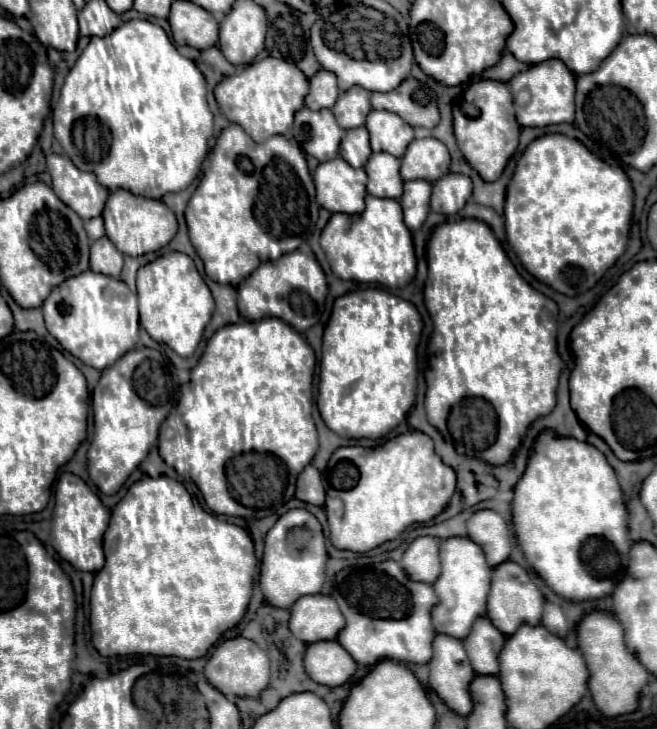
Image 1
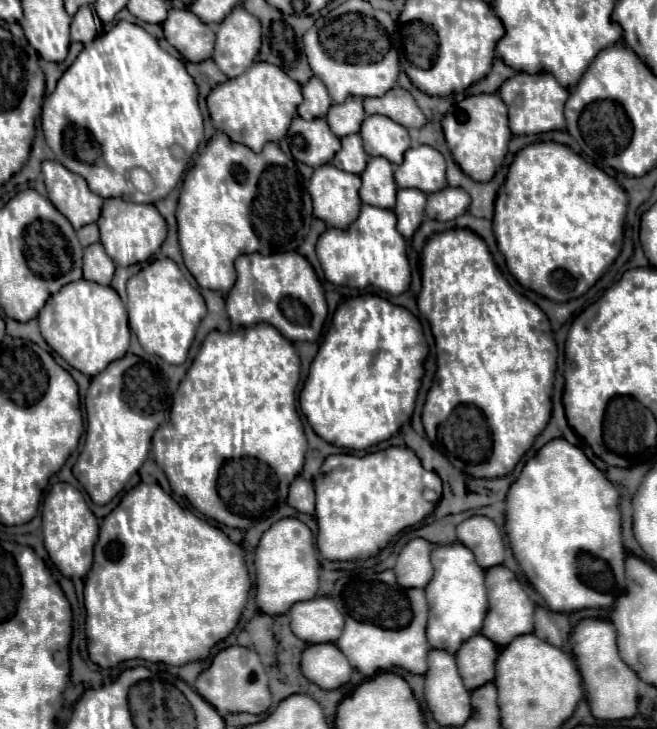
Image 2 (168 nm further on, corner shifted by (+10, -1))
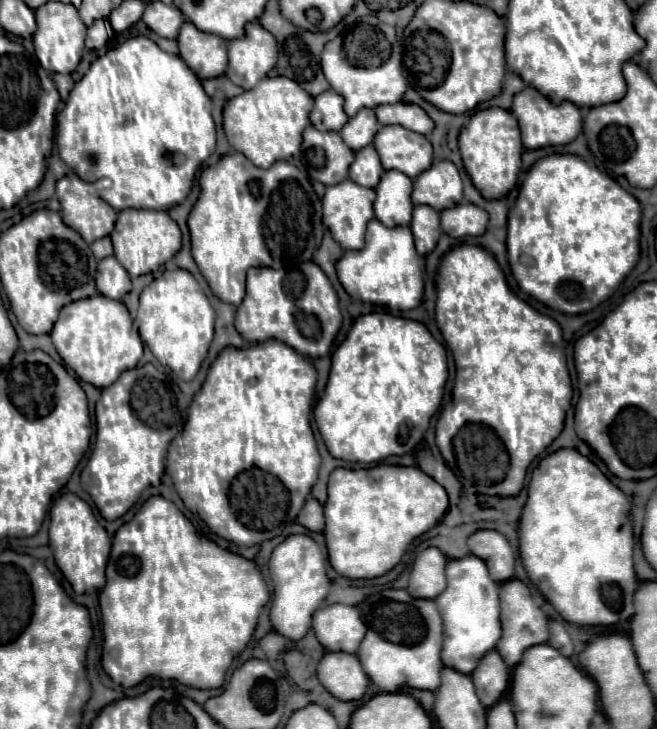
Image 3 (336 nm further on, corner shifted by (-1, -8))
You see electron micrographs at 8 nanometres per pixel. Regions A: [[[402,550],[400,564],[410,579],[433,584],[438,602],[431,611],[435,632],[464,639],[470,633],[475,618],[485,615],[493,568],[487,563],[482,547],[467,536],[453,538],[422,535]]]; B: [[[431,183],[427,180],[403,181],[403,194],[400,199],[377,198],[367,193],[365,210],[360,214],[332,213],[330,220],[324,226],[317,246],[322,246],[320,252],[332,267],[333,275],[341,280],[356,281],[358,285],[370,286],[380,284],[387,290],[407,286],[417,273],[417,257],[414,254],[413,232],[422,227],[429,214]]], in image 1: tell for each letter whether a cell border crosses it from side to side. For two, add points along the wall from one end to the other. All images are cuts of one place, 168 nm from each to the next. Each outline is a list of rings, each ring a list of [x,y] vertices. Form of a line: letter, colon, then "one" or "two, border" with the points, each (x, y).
A: two, border (441, 539), (438, 544), (440, 572), (433, 583)
B: two, border (399, 199), (398, 204), (401, 208), (402, 220), (412, 233)

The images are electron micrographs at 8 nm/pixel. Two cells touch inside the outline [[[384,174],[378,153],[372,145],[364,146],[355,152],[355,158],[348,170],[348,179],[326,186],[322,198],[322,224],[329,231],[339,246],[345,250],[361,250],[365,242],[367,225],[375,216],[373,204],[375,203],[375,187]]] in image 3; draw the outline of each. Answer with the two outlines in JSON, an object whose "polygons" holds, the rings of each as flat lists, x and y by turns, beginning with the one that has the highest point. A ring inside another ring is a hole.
{"polygons":[[[372,145,355,152,355,158,348,170,348,179,364,189,374,189,384,174,378,153]],[[350,179,339,184,326,186,322,198,322,224,329,231,339,246,345,250,361,250,365,242,367,225,375,216,373,204,375,203,375,189,364,189]]]}

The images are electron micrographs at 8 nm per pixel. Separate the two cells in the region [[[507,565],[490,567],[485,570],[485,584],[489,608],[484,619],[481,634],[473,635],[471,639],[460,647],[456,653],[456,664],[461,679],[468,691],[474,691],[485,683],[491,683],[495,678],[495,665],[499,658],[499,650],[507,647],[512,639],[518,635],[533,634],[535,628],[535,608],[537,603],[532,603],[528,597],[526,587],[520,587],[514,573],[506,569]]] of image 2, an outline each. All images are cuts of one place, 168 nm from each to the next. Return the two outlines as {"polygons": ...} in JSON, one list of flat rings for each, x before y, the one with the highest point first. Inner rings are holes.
{"polygons":[[[507,565,490,567,485,570,485,584,487,584,487,594,489,608,484,619,481,635,490,639,499,649,507,647,512,639,518,635,533,634,535,628,535,608,537,603,532,603,528,597,526,587,520,587,516,581,514,573,506,569]],[[473,635,456,653,456,664,468,691,474,691,495,678,499,648,484,635]]]}

